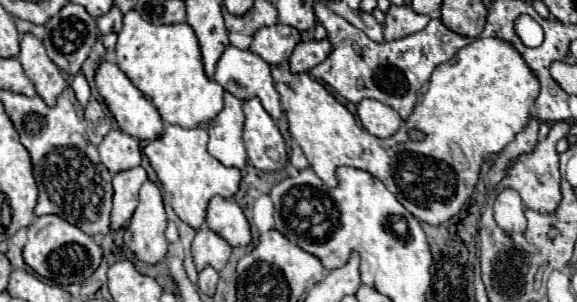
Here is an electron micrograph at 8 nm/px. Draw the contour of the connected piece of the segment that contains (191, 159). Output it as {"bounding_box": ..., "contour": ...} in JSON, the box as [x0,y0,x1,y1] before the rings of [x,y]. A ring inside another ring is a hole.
{"bounding_box":[144,125,240,229],"contour":[[[166,125],[164,135],[156,141],[150,141],[144,147],[144,155],[148,157],[152,169],[156,171],[158,181],[162,183],[164,195],[170,199],[176,215],[194,229],[200,229],[206,223],[206,207],[208,201],[216,195],[224,199],[232,199],[240,185],[240,171],[232,167],[224,167],[216,161],[208,151],[208,131],[206,129],[186,129],[178,125]]]}

